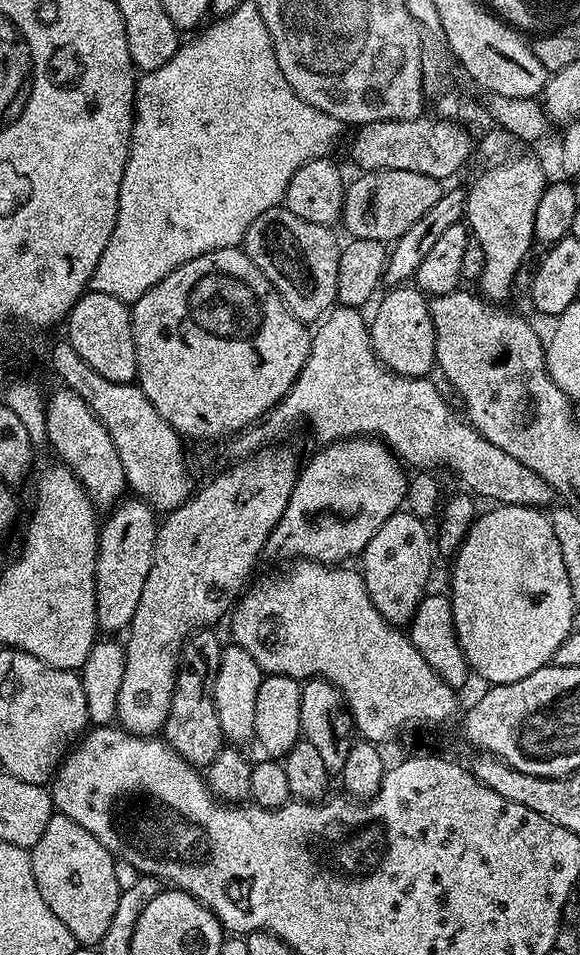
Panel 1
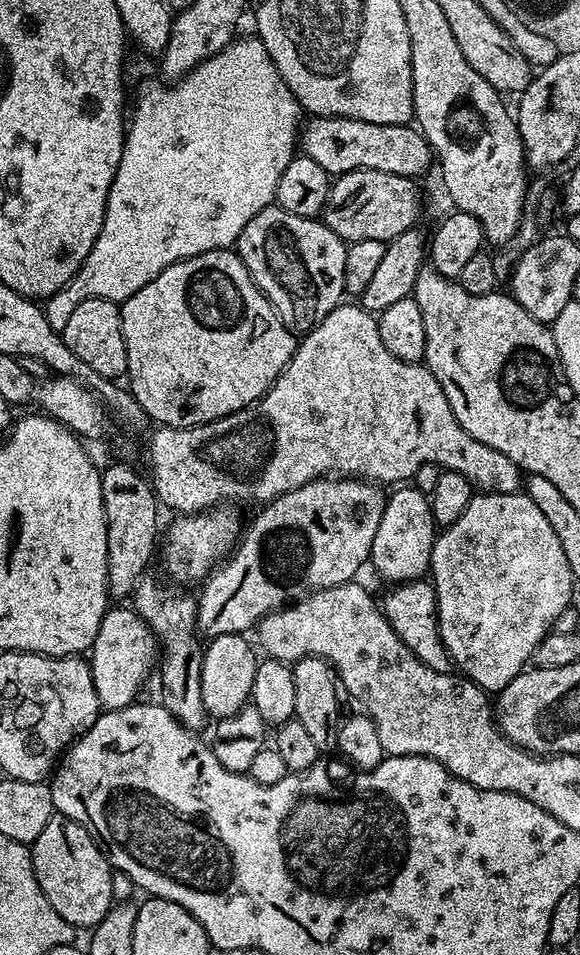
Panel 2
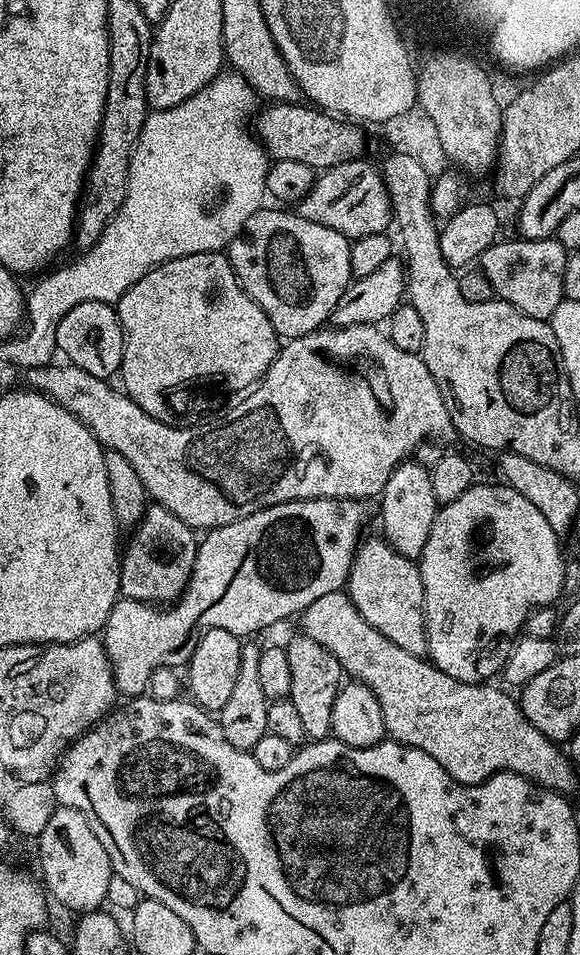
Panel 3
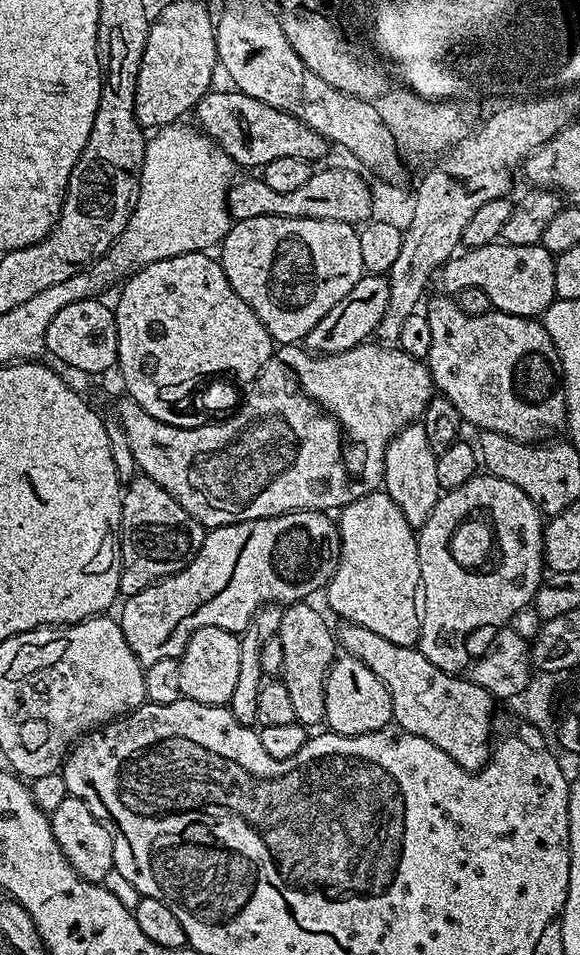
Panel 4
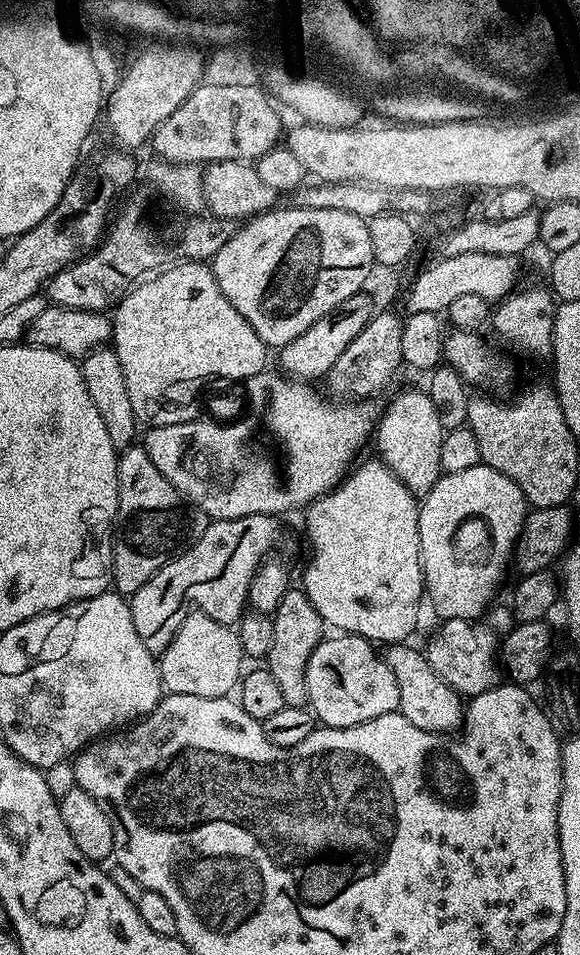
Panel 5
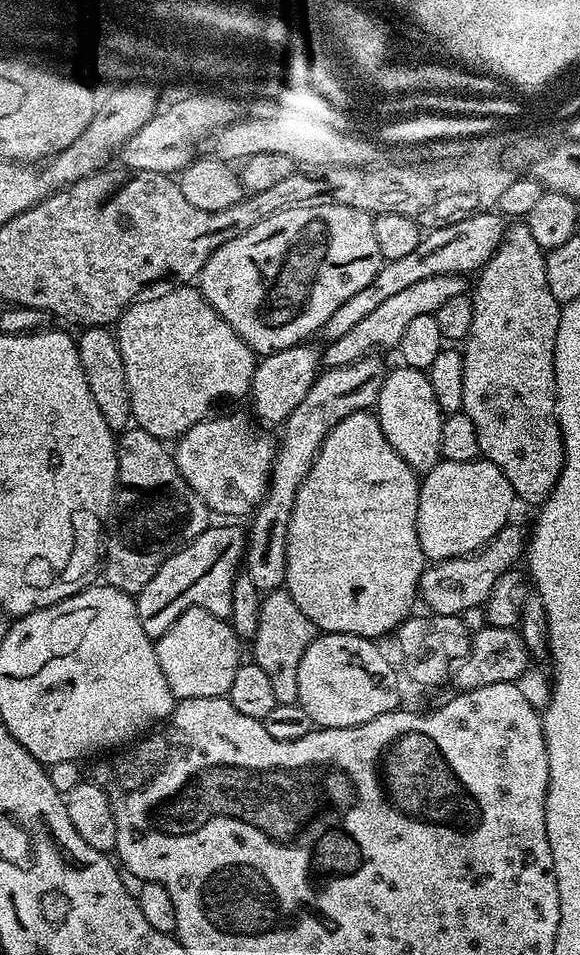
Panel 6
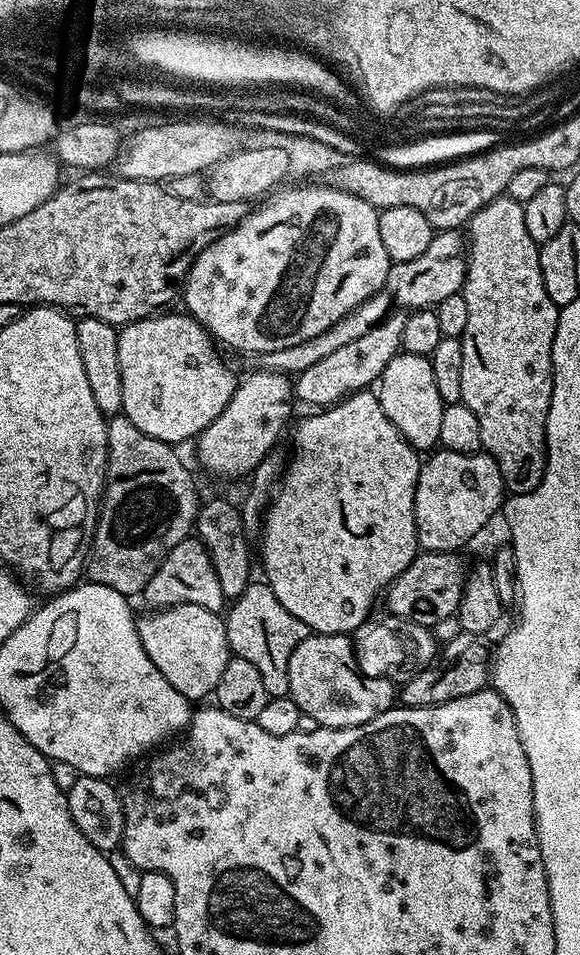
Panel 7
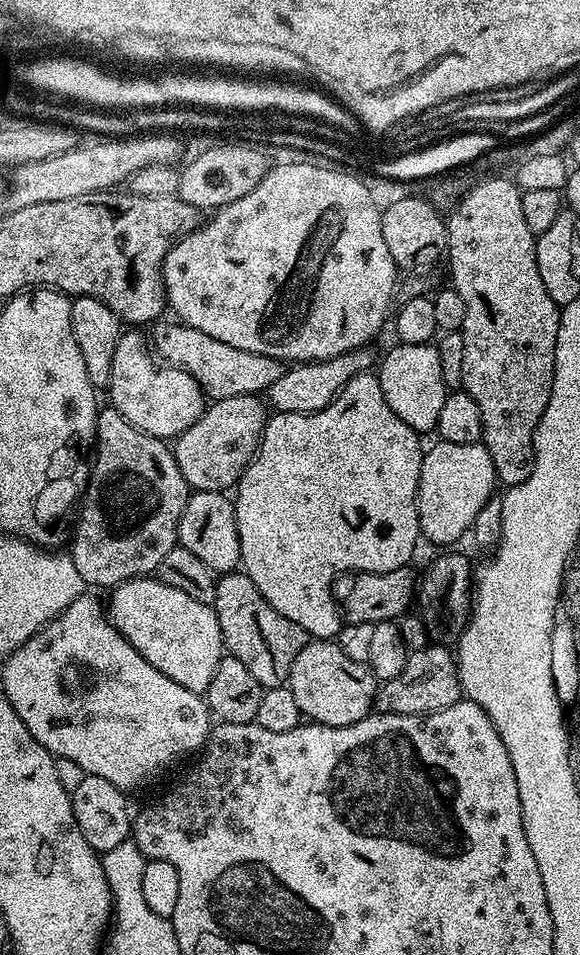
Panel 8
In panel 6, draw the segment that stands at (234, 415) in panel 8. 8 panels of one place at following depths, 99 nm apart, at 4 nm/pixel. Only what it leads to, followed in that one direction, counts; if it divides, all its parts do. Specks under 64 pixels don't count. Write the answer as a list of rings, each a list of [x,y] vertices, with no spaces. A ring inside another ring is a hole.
[[[301,342],[293,348],[269,352],[259,357],[252,379],[250,401],[252,400],[252,408],[262,423],[283,425],[294,406],[306,398],[306,390],[310,390],[322,368],[321,353],[315,352],[310,345],[311,343]]]

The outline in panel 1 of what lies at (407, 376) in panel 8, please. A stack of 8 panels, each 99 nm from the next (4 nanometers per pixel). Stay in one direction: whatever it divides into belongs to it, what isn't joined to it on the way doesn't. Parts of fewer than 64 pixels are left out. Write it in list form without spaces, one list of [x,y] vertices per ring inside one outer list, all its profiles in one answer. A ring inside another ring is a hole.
[[[401,510],[394,513],[370,538],[364,547],[362,575],[370,602],[389,624],[404,626],[411,621],[416,608],[426,595],[424,587],[432,576],[432,556],[434,557],[434,536],[429,525],[413,512]]]

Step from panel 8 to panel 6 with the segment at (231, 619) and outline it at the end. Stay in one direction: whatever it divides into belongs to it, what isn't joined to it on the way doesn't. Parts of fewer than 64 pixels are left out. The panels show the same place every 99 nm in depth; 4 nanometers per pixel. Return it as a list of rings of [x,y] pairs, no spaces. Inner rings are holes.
[[[285,587],[275,588],[273,592],[263,593],[258,614],[258,630],[252,635],[251,659],[270,678],[270,686],[274,690],[277,704],[295,704],[298,701],[298,666],[302,662],[302,654],[316,639],[318,630],[298,605],[290,598]]]

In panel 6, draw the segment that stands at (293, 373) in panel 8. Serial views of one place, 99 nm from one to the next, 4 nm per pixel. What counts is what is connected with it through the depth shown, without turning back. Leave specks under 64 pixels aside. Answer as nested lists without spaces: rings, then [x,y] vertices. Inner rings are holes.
[[[463,275],[422,278],[422,282],[416,282],[414,286],[406,286],[406,290],[398,290],[398,294],[390,294],[386,302],[380,303],[376,309],[370,310],[370,314],[366,314],[366,318],[359,320],[354,330],[342,334],[342,338],[327,341],[328,349],[323,349],[322,352],[323,367],[337,368],[352,364],[363,356],[379,353],[381,351],[379,348],[399,349],[406,325],[412,319],[418,318],[418,314],[434,314],[438,306],[445,304],[446,298],[465,295],[464,280]]]

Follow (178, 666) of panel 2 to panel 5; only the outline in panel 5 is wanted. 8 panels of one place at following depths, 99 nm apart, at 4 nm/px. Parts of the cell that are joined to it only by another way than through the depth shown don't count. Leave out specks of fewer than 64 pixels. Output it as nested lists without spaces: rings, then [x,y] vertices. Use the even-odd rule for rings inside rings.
[[[133,446],[123,449],[116,461],[118,478],[120,479],[120,505],[116,508],[114,521],[114,539],[112,542],[112,582],[111,587],[121,596],[130,598],[139,588],[146,586],[154,574],[163,564],[168,563],[173,556],[184,551],[185,548],[198,542],[207,530],[210,517],[202,509],[196,508],[185,500],[183,494],[172,485],[150,462],[150,454],[146,454],[143,446]]]

